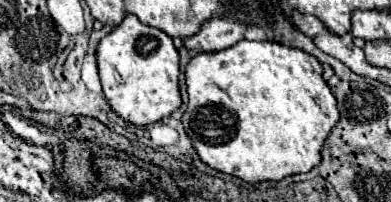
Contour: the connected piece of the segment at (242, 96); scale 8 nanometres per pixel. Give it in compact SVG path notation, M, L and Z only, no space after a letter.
M240 40L226 50L196 54L190 58L184 74L190 100L188 110L182 116L182 124L192 138L200 160L210 168L254 184L310 172L320 164L322 144L338 124L340 114L336 98L322 78L324 68L312 54L280 42Z

